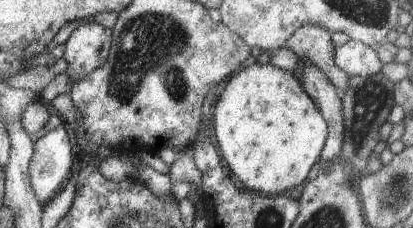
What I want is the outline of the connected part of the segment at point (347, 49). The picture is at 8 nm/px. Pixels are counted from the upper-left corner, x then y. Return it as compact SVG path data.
M349 40L333 51L335 65L347 75L371 77L381 73L384 63L377 55L376 47L365 45L357 40Z

